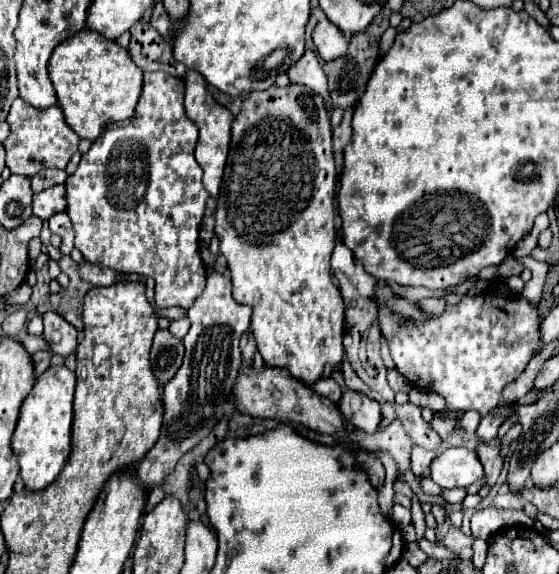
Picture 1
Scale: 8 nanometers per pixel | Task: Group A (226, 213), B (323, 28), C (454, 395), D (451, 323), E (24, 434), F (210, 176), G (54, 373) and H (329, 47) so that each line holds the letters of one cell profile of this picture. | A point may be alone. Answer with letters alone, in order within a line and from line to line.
A
B H
C D
E G
F

